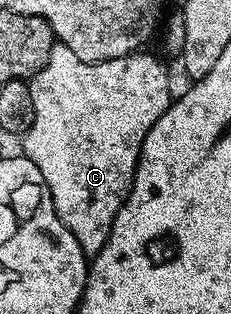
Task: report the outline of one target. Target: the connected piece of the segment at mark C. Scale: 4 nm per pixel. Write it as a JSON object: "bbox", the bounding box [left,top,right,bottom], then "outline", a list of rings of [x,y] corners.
{"bbox":[22,42,174,257],"outline":[[[56,42],[52,45],[46,66],[30,80],[34,122],[22,137],[22,152],[34,162],[34,166],[38,166],[38,170],[42,170],[42,178],[46,178],[58,218],[62,218],[70,234],[78,238],[82,250],[89,257],[98,255],[108,241],[114,218],[132,189],[146,134],[174,99],[174,91],[168,85],[167,70],[154,57],[144,54],[137,50],[130,56],[101,64],[87,64],[74,54],[74,50]]]}

